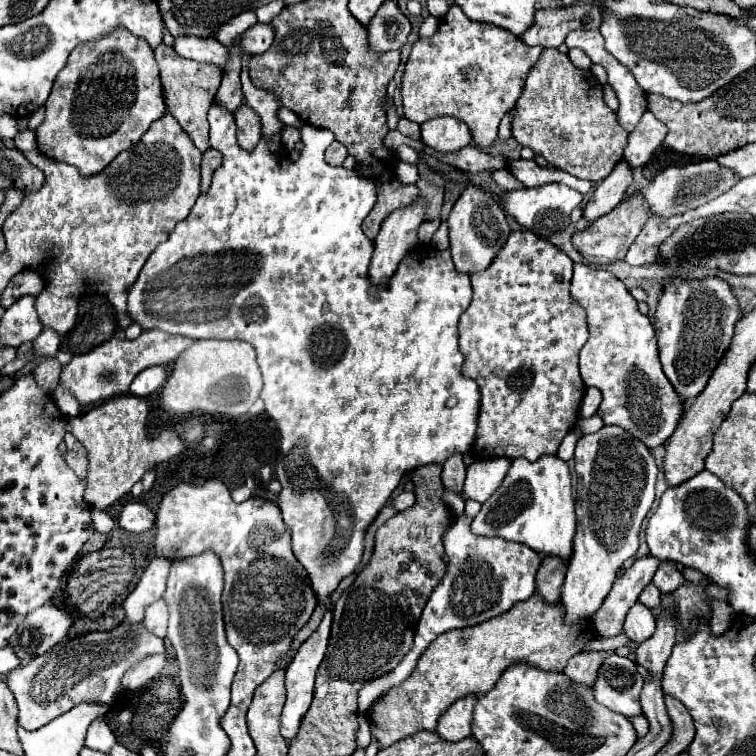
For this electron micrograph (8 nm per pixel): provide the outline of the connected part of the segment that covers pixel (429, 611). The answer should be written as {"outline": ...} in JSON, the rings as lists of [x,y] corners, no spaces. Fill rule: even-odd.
{"outline":[[[458,516],[454,524],[448,528],[444,534],[444,548],[448,556],[448,570],[440,586],[432,592],[432,598],[428,600],[418,628],[414,636],[414,646],[410,654],[406,654],[404,662],[398,666],[398,670],[386,674],[384,678],[376,678],[376,682],[368,682],[360,690],[358,698],[358,712],[364,714],[386,690],[398,686],[404,682],[416,668],[418,658],[422,652],[440,636],[456,628],[466,628],[466,626],[476,626],[480,622],[486,622],[488,618],[494,618],[508,610],[514,602],[526,600],[534,594],[534,576],[536,570],[542,562],[542,558],[530,550],[526,544],[518,542],[508,542],[502,538],[482,538],[474,536],[470,532],[470,520],[466,516]]]}

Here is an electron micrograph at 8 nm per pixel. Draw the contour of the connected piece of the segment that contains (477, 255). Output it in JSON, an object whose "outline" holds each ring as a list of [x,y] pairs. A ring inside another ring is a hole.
{"outline":[[[466,186],[466,190],[460,194],[456,200],[450,216],[448,216],[448,226],[450,226],[450,250],[452,250],[452,260],[456,264],[458,272],[474,274],[478,270],[484,270],[494,254],[504,246],[510,226],[506,222],[506,216],[502,208],[498,206],[496,200],[492,200],[492,194],[478,186]]]}

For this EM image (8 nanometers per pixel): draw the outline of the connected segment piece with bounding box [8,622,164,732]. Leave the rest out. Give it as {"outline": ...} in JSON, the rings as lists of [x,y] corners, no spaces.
{"outline":[[[124,622],[110,632],[90,632],[78,638],[70,638],[68,642],[60,642],[46,654],[32,658],[26,666],[18,666],[8,674],[8,688],[14,692],[20,708],[18,724],[32,732],[46,726],[80,702],[90,700],[114,704],[122,690],[122,676],[146,656],[158,652],[164,652],[164,640],[152,634],[144,622]]]}

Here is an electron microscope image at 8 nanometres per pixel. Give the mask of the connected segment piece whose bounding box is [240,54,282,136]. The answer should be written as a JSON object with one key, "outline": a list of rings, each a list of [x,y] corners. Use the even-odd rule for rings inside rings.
{"outline":[[[242,54],[242,90],[244,90],[244,96],[246,96],[246,104],[258,112],[260,120],[262,120],[262,134],[268,136],[268,134],[274,134],[282,128],[282,122],[278,122],[276,118],[276,110],[280,108],[278,106],[278,100],[274,94],[270,92],[264,92],[264,90],[258,90],[250,78],[248,78],[248,56],[252,54]]]}

